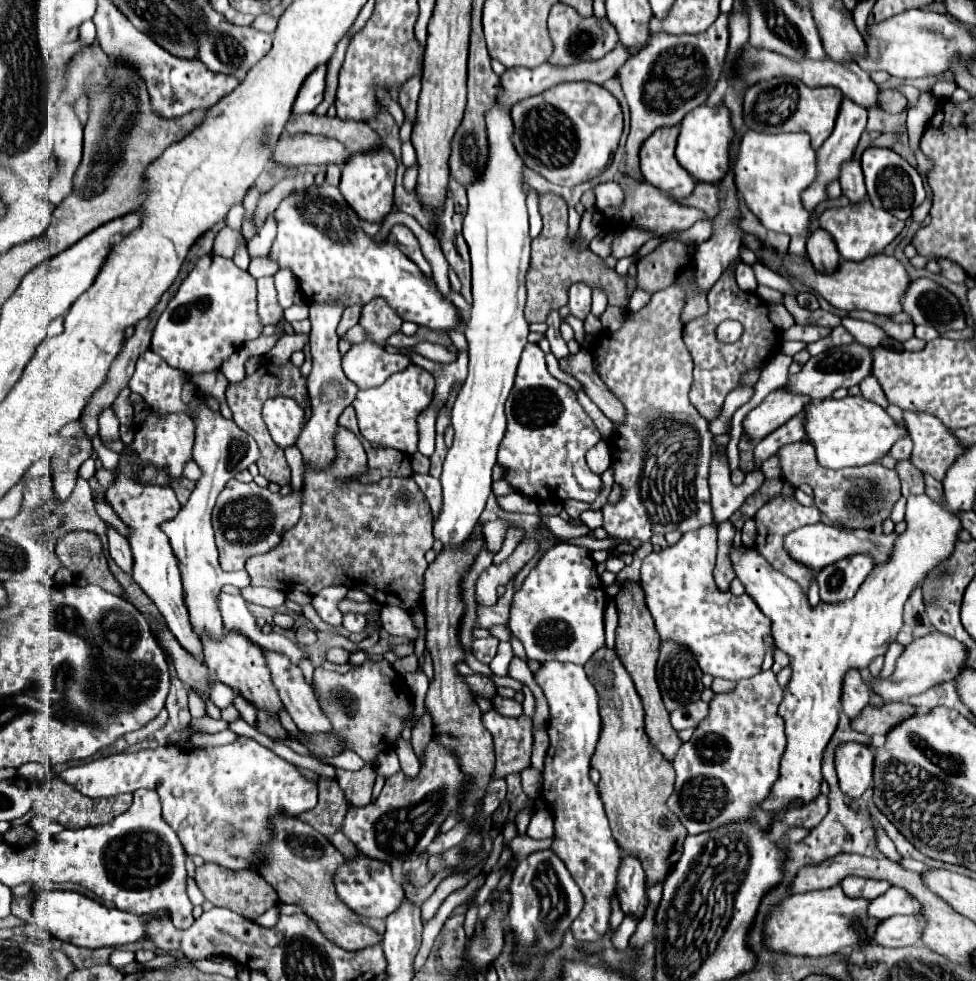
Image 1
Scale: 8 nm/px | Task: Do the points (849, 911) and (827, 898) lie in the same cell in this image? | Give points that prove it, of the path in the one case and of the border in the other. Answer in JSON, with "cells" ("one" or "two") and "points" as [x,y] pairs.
{"cells":"one","points":[[838,900]]}

